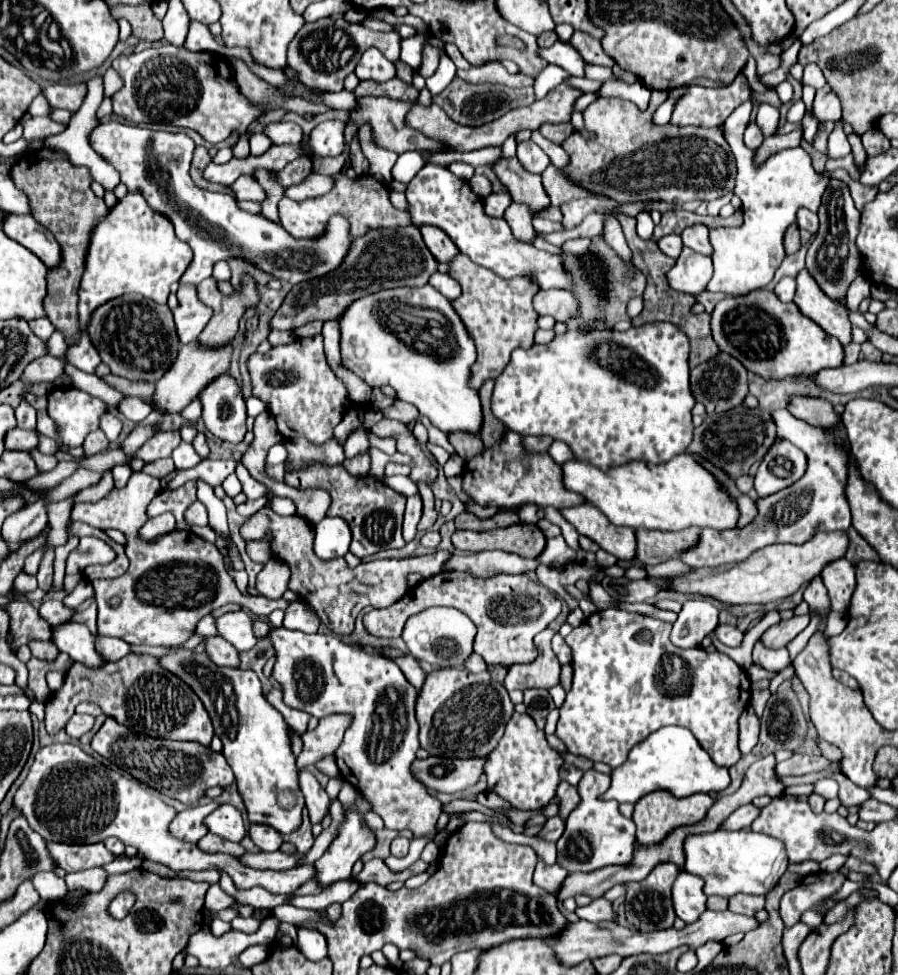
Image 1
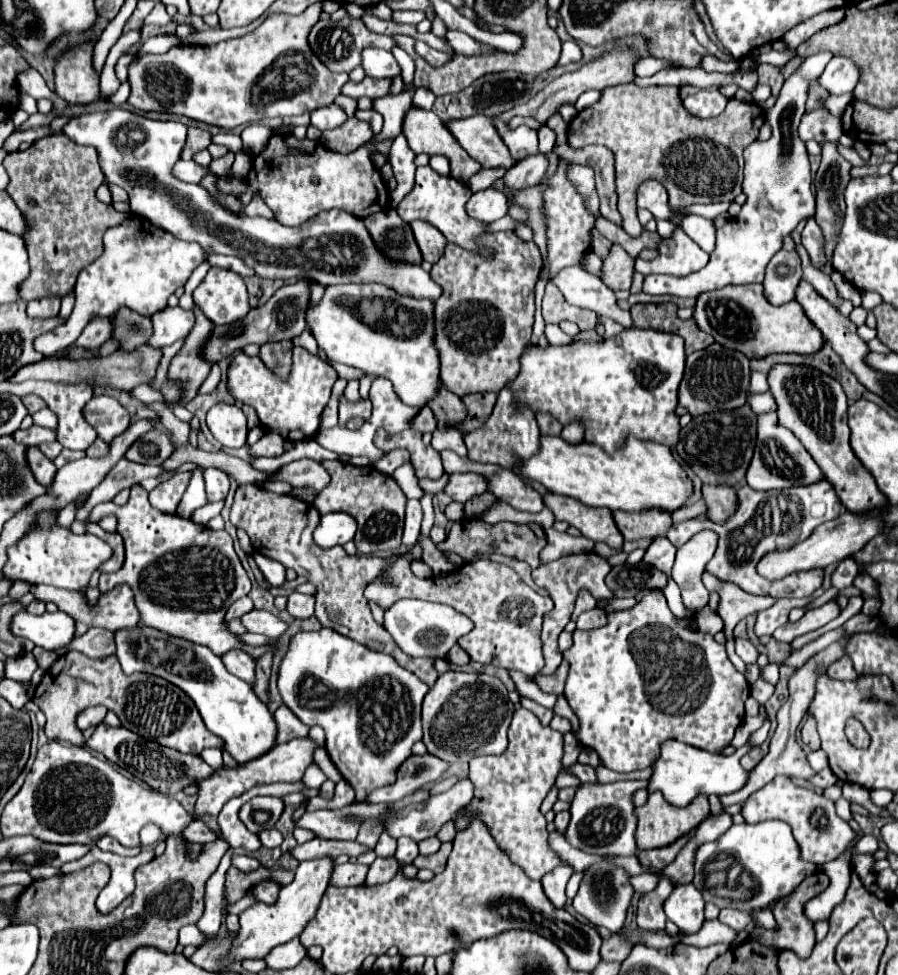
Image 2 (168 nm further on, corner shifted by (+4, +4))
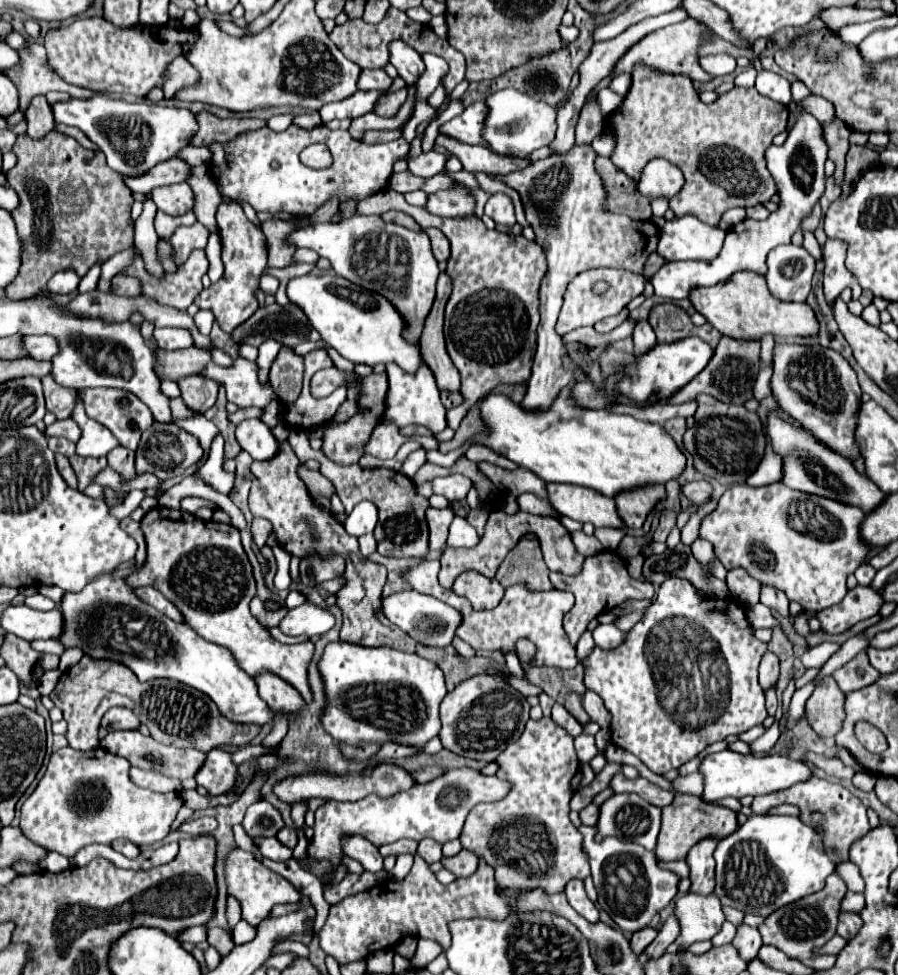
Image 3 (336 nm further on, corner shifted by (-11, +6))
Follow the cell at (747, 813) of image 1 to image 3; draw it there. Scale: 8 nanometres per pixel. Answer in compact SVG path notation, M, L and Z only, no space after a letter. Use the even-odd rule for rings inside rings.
M717 839L699 841L687 855L687 863L691 867L691 891L701 895L711 895L715 889L715 851Z

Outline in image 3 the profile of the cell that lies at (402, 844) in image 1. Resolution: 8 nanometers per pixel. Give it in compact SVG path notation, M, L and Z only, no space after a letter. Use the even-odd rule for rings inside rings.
M423 839L423 841L419 841L417 853L419 853L427 863L435 863L435 861L441 861L441 859L443 859L441 845L435 843L433 839Z

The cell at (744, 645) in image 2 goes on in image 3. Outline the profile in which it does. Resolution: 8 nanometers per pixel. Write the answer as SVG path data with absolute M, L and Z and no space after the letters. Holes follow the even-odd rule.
M767 651L759 665L759 683L767 691L767 689L775 687L777 679L779 679L779 659L777 659L777 655Z

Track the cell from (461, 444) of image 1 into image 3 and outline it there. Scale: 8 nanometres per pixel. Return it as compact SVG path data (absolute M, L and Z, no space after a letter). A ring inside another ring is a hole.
M443 271L437 281L437 297L435 297L433 309L425 321L425 329L421 337L421 355L425 363L431 367L439 389L457 391L459 371L451 363L445 351L445 339L443 339L443 313L445 313L449 295L451 295L451 277Z

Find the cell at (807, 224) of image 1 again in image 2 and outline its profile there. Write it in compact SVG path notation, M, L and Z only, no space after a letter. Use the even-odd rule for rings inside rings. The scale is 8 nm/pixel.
M808 217L808 221L806 221L806 227L802 231L802 245L806 247L806 251L812 259L812 265L816 269L820 269L826 263L826 257L822 255L822 231L816 225L814 217Z

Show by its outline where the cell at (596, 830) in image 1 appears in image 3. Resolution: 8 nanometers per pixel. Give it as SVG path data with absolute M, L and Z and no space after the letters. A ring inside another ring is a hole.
M617 793L611 799L607 799L601 805L601 813L599 813L599 835L607 837L613 835L617 839L623 839L627 843L639 843L643 845L647 851L655 849L655 841L659 835L659 827L661 827L661 809L647 803L645 799L641 799L635 793Z

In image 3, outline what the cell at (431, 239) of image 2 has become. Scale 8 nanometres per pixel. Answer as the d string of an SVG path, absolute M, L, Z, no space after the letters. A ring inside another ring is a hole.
M435 227L427 229L427 235L431 239L431 247L433 247L435 259L437 261L447 261L449 259L449 241L447 241L447 237Z

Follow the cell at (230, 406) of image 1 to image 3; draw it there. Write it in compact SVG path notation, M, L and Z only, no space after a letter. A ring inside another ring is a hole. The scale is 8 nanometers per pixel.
M245 419L237 425L237 441L243 451L247 451L257 461L273 459L279 451L279 443L273 437L271 429L259 419Z

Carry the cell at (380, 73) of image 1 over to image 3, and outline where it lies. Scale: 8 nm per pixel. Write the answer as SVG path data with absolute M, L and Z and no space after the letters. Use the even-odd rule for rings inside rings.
M393 41L389 45L391 49L391 65L397 67L399 75L411 85L419 79L419 75L423 75L425 71L425 63L421 59L421 53L417 53L411 45L403 43L403 41Z

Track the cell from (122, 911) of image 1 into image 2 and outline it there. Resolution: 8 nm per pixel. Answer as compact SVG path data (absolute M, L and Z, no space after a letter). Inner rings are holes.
M94 845L92 851L84 855L84 859L62 865L60 869L62 869L62 873L74 873L74 871L80 871L92 863L98 863L98 861L106 863L112 869L112 879L104 887L104 891L100 893L96 907L100 909L100 913L108 913L108 911L112 911L112 907L116 907L118 903L128 899L128 895L132 895L134 869L140 867L142 863L148 863L152 857L154 857L154 849L142 849L136 857L120 857L120 855L114 855L110 851L102 851Z

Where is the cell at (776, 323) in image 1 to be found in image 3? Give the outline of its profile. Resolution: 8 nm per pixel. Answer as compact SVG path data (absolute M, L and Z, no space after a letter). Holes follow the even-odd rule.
M737 271L727 279L727 283L717 283L715 287L699 287L691 291L691 305L705 315L705 319L723 335L733 339L755 339L759 341L763 335L771 333L779 335L815 335L819 331L819 323L815 313L807 303L783 303L775 299L767 291L767 281L763 275L755 275L753 271Z

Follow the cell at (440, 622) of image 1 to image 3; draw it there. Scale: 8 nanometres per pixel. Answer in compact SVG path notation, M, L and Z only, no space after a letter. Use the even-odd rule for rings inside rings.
M413 589L397 591L397 593L389 595L389 597L383 597L381 599L381 607L383 607L381 609L383 615L391 623L395 623L399 629L403 629L405 633L409 633L415 641L425 643L425 645L431 645L431 647L451 645L451 641L455 637L455 629L461 623L459 611L455 611L453 607L445 605L439 599L433 599L431 595L423 595L423 593L417 593Z

